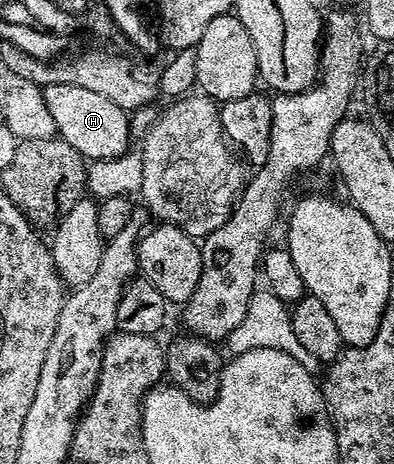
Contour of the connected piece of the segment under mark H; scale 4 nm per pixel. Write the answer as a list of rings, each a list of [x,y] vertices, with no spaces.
[[[46,84],[43,85],[43,90],[46,107],[50,110],[50,118],[54,118],[54,126],[60,139],[70,142],[70,146],[74,146],[74,150],[78,150],[78,154],[82,154],[85,161],[118,158],[122,153],[129,151],[129,113],[114,102],[110,102],[110,98],[106,98],[106,94],[97,94],[95,90],[86,90],[86,86],[74,86],[73,84]]]

